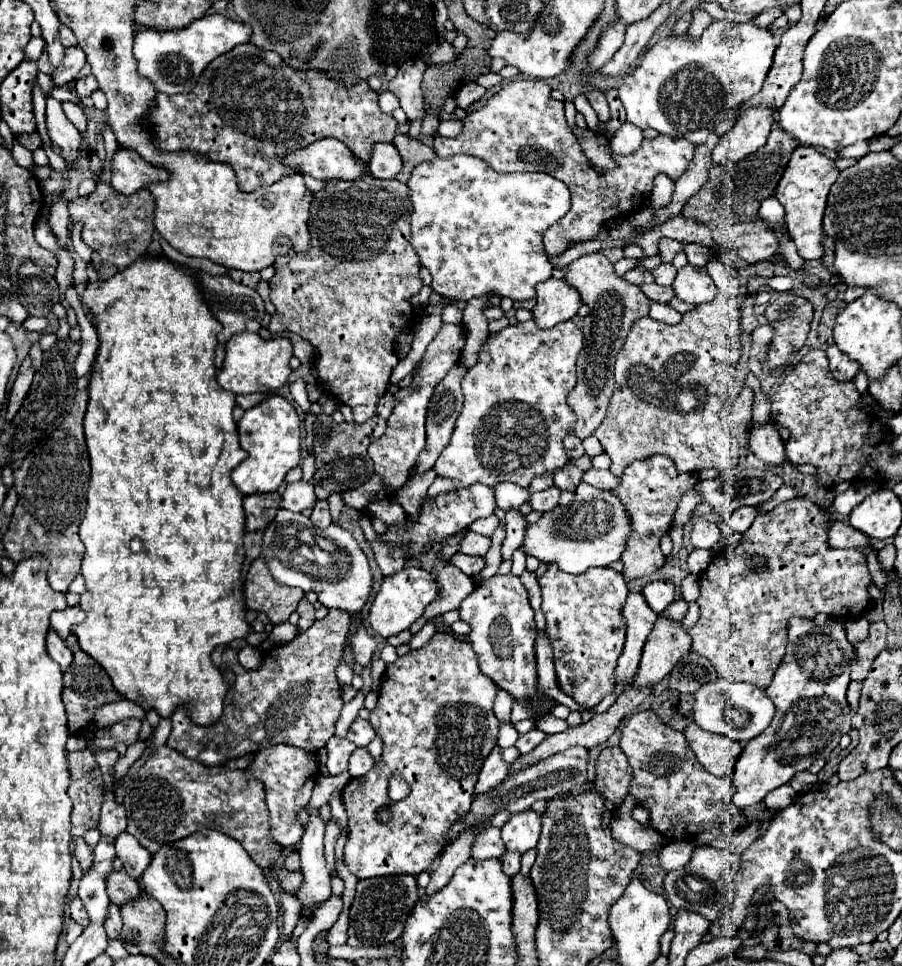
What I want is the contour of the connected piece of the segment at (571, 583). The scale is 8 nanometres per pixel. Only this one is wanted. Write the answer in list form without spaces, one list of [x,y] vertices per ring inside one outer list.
[[[548,566],[546,574],[538,580],[542,588],[542,612],[546,616],[546,632],[554,650],[554,670],[556,682],[564,694],[574,698],[578,704],[594,708],[606,694],[614,690],[616,682],[616,662],[624,646],[624,618],[622,606],[628,596],[626,580],[620,572],[612,568],[590,568],[588,572],[574,576],[562,572],[558,566]]]

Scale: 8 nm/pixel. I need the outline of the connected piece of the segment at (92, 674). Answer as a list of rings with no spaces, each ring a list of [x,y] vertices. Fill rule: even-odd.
[[[70,634],[66,638],[66,644],[70,646],[72,654],[74,654],[74,662],[72,666],[64,672],[64,690],[62,690],[62,700],[66,706],[66,716],[68,716],[68,730],[72,736],[78,736],[82,732],[82,728],[86,728],[92,720],[94,720],[94,712],[108,702],[116,702],[120,700],[120,694],[116,694],[116,690],[112,688],[112,682],[108,678],[108,674],[102,670],[102,666],[92,660],[88,654],[84,654],[78,646],[78,638],[74,634]]]

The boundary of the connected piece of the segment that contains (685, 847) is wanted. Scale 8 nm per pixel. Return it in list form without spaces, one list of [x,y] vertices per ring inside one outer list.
[[[688,840],[670,842],[668,846],[664,846],[660,850],[660,866],[664,870],[682,868],[682,866],[686,866],[690,862],[694,850],[696,850],[696,844],[694,842],[688,842]]]

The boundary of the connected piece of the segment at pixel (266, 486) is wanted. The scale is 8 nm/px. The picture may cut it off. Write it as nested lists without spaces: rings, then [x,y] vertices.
[[[274,394],[244,412],[242,420],[238,422],[238,434],[240,446],[248,452],[248,458],[234,468],[232,482],[244,496],[276,492],[288,470],[300,464],[300,418],[294,406],[286,398]]]

